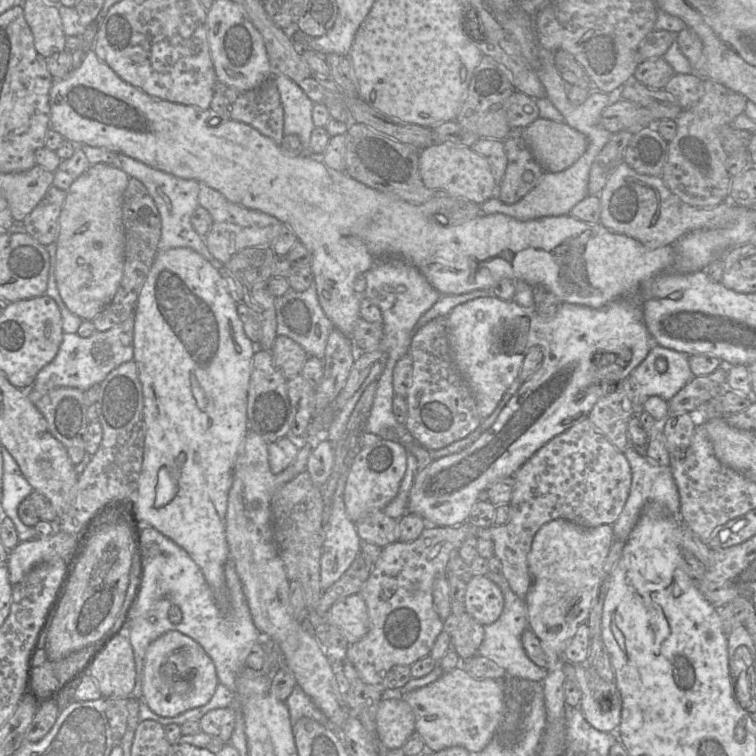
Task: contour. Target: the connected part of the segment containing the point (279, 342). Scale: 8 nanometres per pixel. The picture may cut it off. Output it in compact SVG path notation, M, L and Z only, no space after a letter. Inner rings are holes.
M280 335L276 337L270 352L275 365L287 380L301 373L309 357L297 342Z

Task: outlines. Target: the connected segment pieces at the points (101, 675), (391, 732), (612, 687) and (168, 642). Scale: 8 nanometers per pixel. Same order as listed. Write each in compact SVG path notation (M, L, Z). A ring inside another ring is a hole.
M127 627L114 633L98 650L85 670L97 683L102 698L130 698L136 669Z
M383 697L376 713L376 735L388 749L401 748L415 732L415 715L402 698Z
M593 679L589 689L583 691L586 721L599 731L615 733L621 722L622 697L616 683Z
M168 631L146 650L142 672L142 700L157 715L175 717L210 701L219 683L216 668L204 649L178 631Z

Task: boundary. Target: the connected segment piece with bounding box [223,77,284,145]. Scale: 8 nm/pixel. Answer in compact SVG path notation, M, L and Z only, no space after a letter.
M274 77L251 90L223 87L229 102L230 118L246 123L280 145L283 138L284 111Z

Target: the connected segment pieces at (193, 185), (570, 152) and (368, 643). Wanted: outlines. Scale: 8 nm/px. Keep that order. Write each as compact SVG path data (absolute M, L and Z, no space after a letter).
M86 144L75 145L81 148L91 165L97 163L112 165L144 184L153 198L161 217L162 228L161 238L158 243L158 252L171 248L191 248L213 265L218 268L221 266L209 252L204 238L194 230L191 224L191 216L199 206L198 194L200 186L198 181L180 178L163 172L119 152L112 152L101 147L93 147Z
M537 118L517 131L544 172L557 173L569 168L584 154L588 145L586 136L565 122Z
M469 522L452 527L438 527L426 523L425 529L416 540L408 543L397 540L382 548L368 580L358 593L367 607L367 633L359 641L350 643L346 652L346 660L354 665L365 683L384 693L387 687L386 675L392 666L411 666L430 654L437 636L444 630L444 621L434 607L434 581L437 576L445 575L451 552L459 550L467 538L476 537L479 529L484 528L478 528Z

